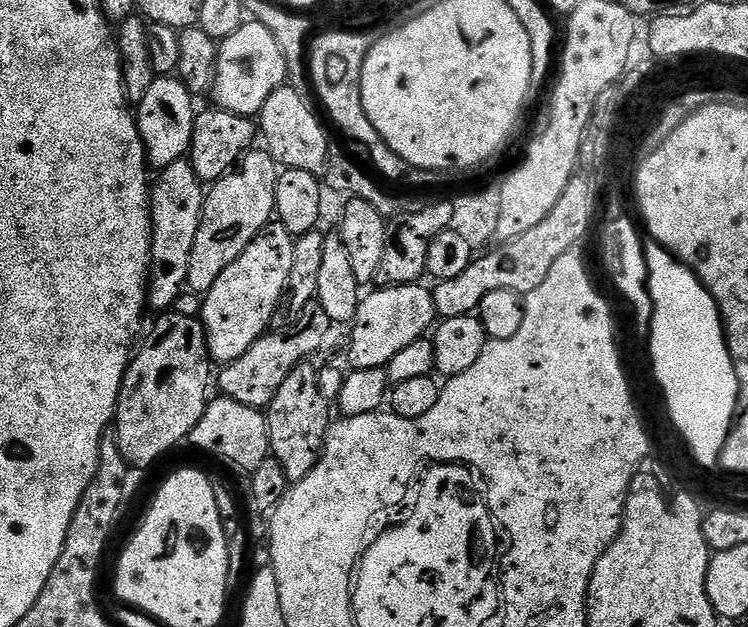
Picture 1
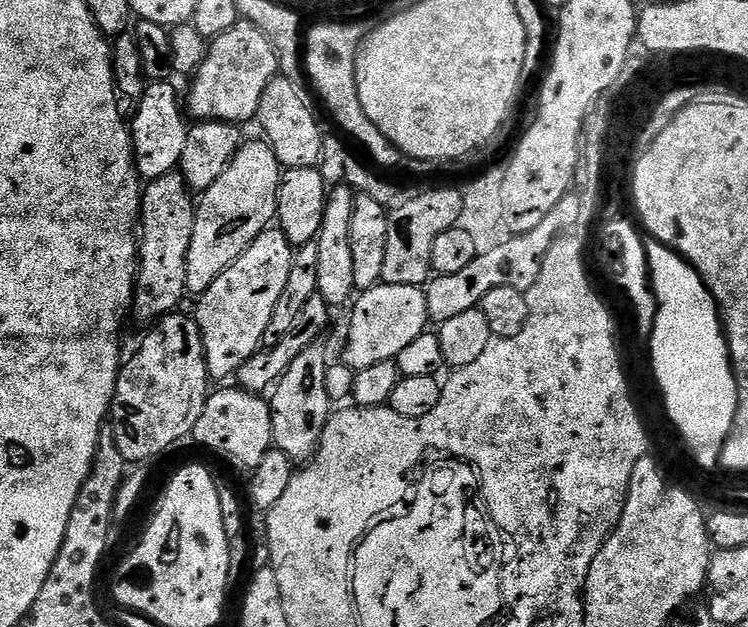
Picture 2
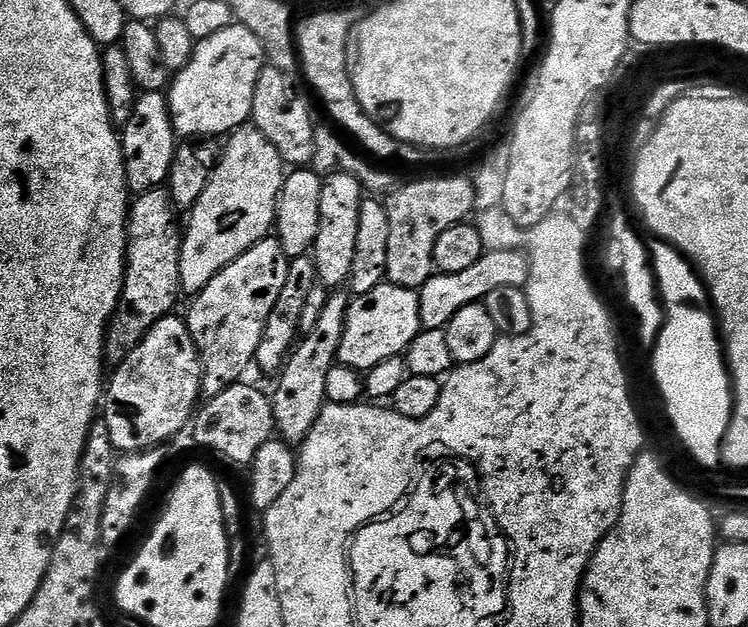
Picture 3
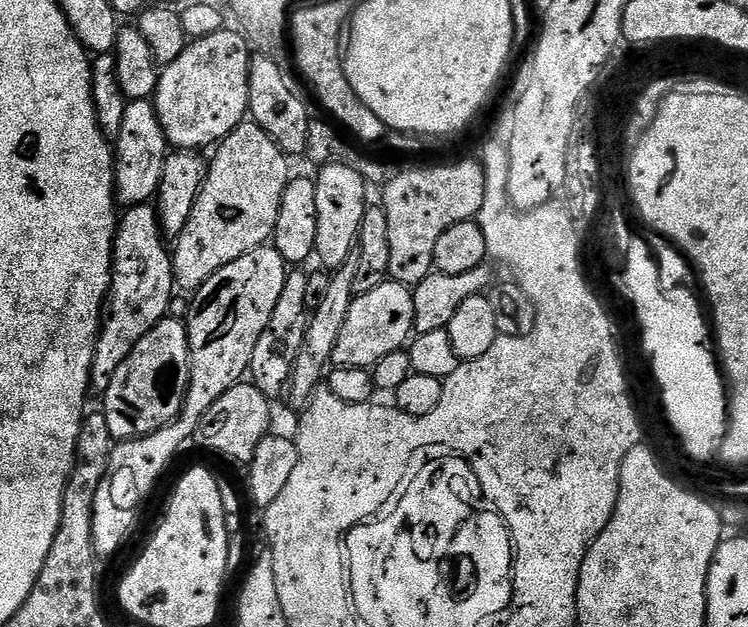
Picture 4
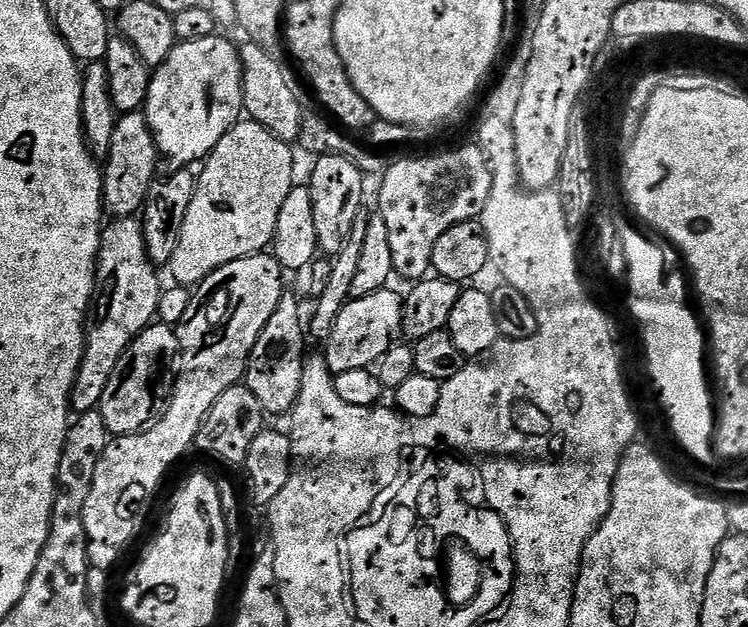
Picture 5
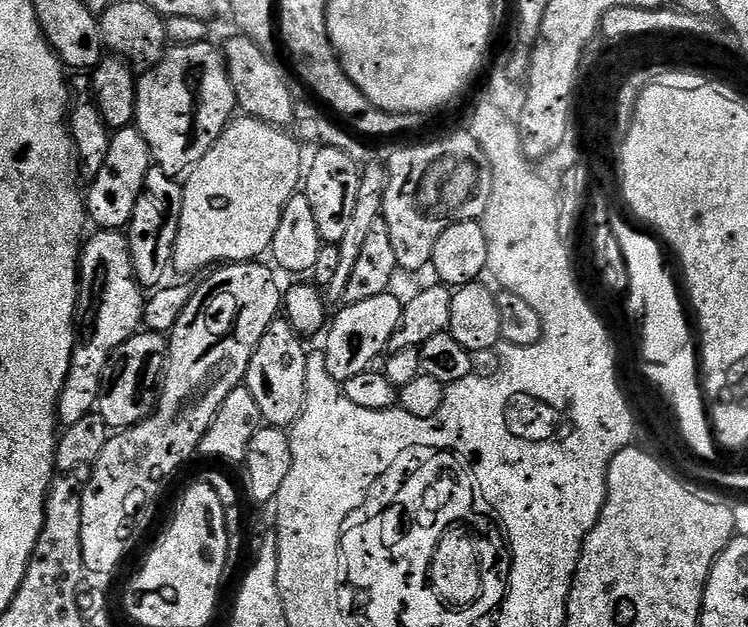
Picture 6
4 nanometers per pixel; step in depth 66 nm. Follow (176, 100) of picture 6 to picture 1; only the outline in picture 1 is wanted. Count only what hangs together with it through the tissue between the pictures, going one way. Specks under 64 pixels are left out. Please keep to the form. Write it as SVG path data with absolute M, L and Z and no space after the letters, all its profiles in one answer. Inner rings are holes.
M249 19L230 38L219 41L218 63L216 63L216 80L210 93L215 107L225 108L239 116L255 117L262 110L266 98L274 90L285 87L288 80L288 63L278 46L278 38L266 30L256 20Z

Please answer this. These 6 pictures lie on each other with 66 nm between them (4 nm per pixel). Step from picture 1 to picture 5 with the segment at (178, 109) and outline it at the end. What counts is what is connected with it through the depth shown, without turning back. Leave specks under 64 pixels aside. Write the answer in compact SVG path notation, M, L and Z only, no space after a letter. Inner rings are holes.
M143 111L123 113L114 126L114 142L108 159L102 164L104 210L109 217L136 216L143 209L148 191L158 178L156 160L158 161L156 139Z

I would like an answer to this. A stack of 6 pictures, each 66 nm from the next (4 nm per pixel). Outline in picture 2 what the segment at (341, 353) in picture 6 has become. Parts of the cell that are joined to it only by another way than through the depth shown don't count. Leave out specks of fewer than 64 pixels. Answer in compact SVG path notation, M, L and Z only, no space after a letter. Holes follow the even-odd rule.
M381 282L370 290L359 293L351 308L348 341L344 344L342 360L356 372L366 370L366 366L375 366L378 362L395 360L430 324L423 287L394 286Z

